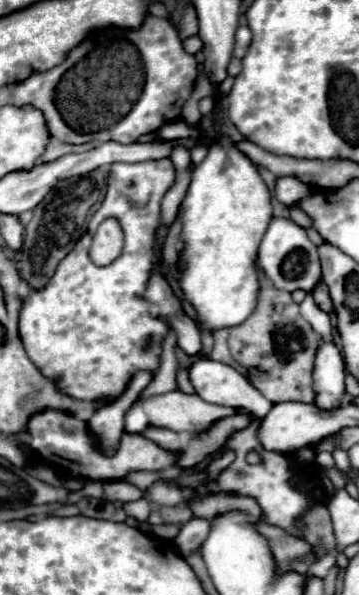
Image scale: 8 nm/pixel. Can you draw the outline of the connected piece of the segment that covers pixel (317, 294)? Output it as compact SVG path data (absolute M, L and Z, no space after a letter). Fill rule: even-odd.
M320 280L314 290L311 291L311 295L321 311L325 311L327 315L333 315L335 313L335 307L333 307L333 301L331 301L328 287L323 280Z

